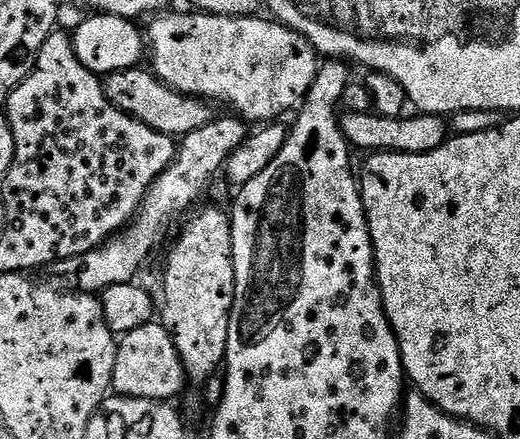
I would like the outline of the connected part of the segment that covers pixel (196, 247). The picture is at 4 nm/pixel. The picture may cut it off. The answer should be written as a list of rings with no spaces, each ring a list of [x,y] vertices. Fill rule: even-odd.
[[[202,206],[196,212],[197,216],[186,225],[181,231],[181,236],[177,239],[177,244],[169,251],[169,260],[165,263],[165,304],[159,307],[159,322],[162,327],[167,329],[169,336],[173,338],[173,344],[177,350],[178,357],[181,358],[181,365],[185,370],[186,380],[202,385],[208,384],[218,374],[219,368],[224,364],[225,354],[227,353],[227,329],[231,321],[231,305],[235,301],[235,261],[233,260],[233,225],[228,214],[225,215],[217,207]]]

